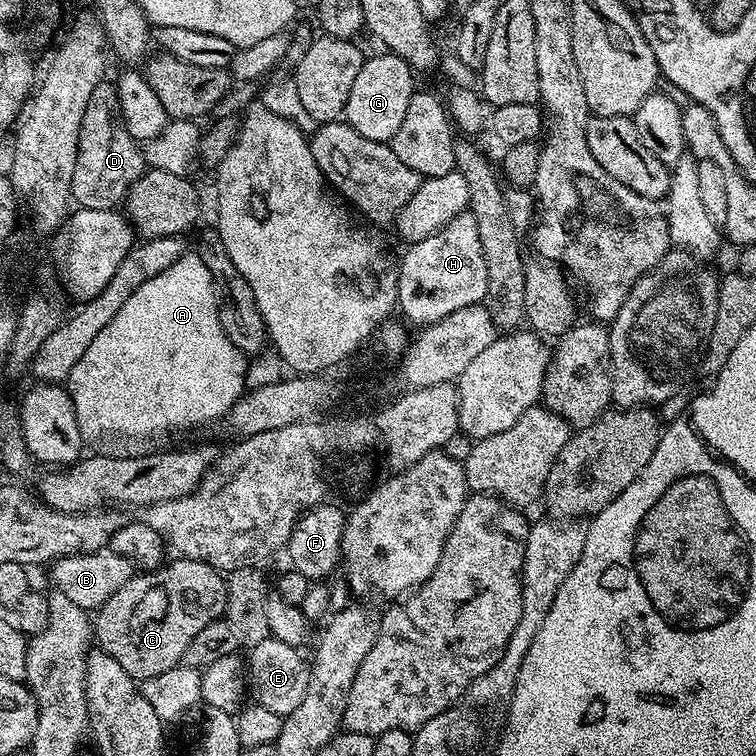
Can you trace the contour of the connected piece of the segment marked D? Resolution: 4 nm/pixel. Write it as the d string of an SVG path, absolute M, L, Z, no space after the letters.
M103 82L94 90L81 122L77 165L74 167L71 199L81 208L102 210L125 203L128 190L146 171L141 145L130 135L116 103L116 85Z

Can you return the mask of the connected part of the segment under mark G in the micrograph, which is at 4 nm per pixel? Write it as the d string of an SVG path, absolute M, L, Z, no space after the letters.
M387 50L381 53L381 56L369 55L362 70L358 70L358 78L344 107L343 119L358 130L362 138L390 142L394 134L398 134L398 126L402 126L402 118L410 106L410 98L418 91L418 84L414 70L402 57Z

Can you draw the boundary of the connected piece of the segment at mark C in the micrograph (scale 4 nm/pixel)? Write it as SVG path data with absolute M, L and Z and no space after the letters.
M176 558L173 564L168 562L155 570L148 570L143 574L134 574L126 582L126 586L122 586L122 590L117 590L115 594L110 594L108 601L101 608L95 609L94 640L98 645L99 651L110 654L110 658L114 658L114 662L118 662L118 666L122 666L122 670L126 670L126 674L130 674L133 680L137 682L158 678L158 674L166 674L166 670L181 667L184 655L186 654L186 646L190 646L190 642L194 642L194 638L197 637L204 627L210 626L210 622L223 617L226 610L226 586L224 582L225 577L217 572L215 568L211 568L206 562L198 562L197 560L189 560L187 558Z

